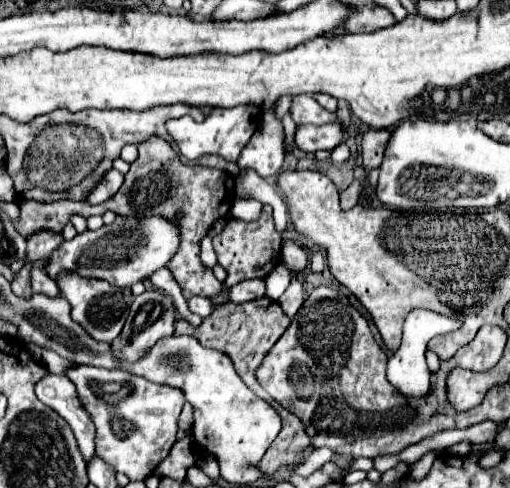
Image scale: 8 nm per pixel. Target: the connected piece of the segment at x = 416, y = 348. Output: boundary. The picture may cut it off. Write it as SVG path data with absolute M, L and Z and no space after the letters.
M414 309L408 313L406 323L404 323L404 337L402 337L402 345L396 353L392 353L392 357L388 359L388 381L404 395L404 397L414 397L414 399L422 399L428 389L430 389L430 371L426 365L426 343L440 335L440 333L450 333L454 329L458 329L460 323L456 319L444 317L440 313L432 313L432 311L424 311L424 309Z

